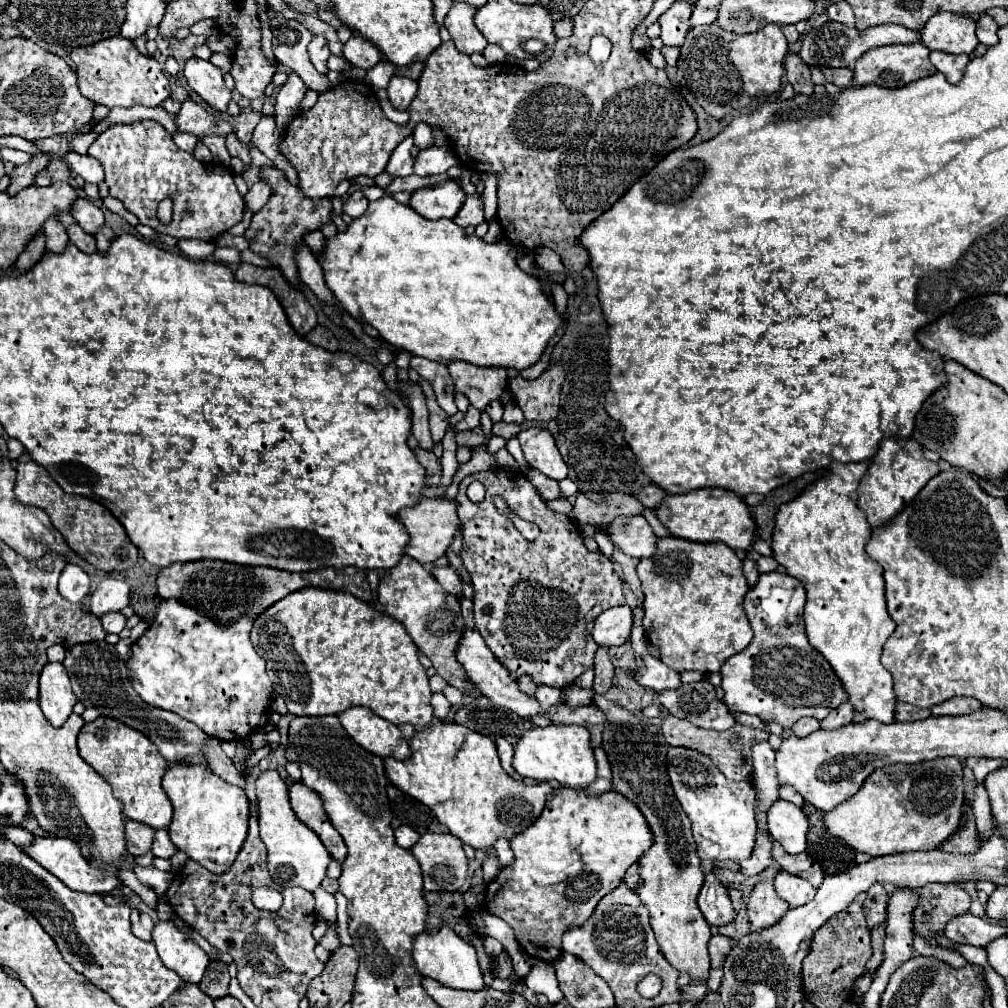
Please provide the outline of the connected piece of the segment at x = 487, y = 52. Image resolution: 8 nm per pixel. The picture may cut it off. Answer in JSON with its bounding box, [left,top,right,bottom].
[482,44,506,64]

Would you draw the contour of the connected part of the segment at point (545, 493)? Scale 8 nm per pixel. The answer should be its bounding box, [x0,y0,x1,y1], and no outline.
[526,468,562,500]

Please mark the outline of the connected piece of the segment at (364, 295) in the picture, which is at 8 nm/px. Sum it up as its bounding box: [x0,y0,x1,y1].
[318,194,562,370]

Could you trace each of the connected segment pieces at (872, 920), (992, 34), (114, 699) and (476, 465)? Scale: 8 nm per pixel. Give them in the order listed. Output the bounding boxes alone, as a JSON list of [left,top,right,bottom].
[[864,884,888,928],[976,14,998,46],[62,642,206,764],[453,445,496,485]]

